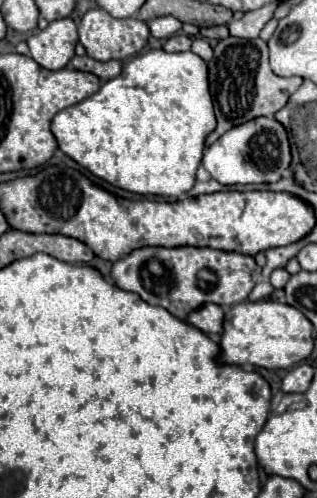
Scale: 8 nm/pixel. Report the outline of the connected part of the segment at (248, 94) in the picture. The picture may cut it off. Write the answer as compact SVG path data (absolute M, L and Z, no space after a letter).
M227 36L219 40L213 48L213 58L209 60L209 90L215 106L217 128L207 138L207 146L233 126L245 124L257 116L273 116L287 104L289 96L301 86L301 82L301 78L281 78L271 72L267 44L261 38L241 40Z

